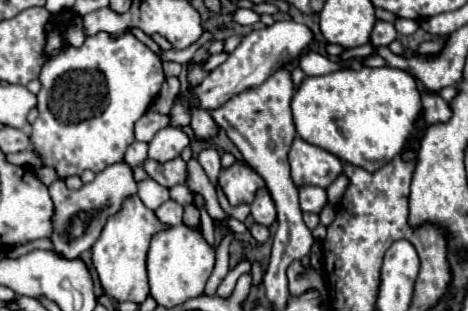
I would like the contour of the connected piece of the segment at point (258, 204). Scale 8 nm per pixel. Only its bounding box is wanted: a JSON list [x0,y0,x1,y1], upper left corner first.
[250,190,276,228]

